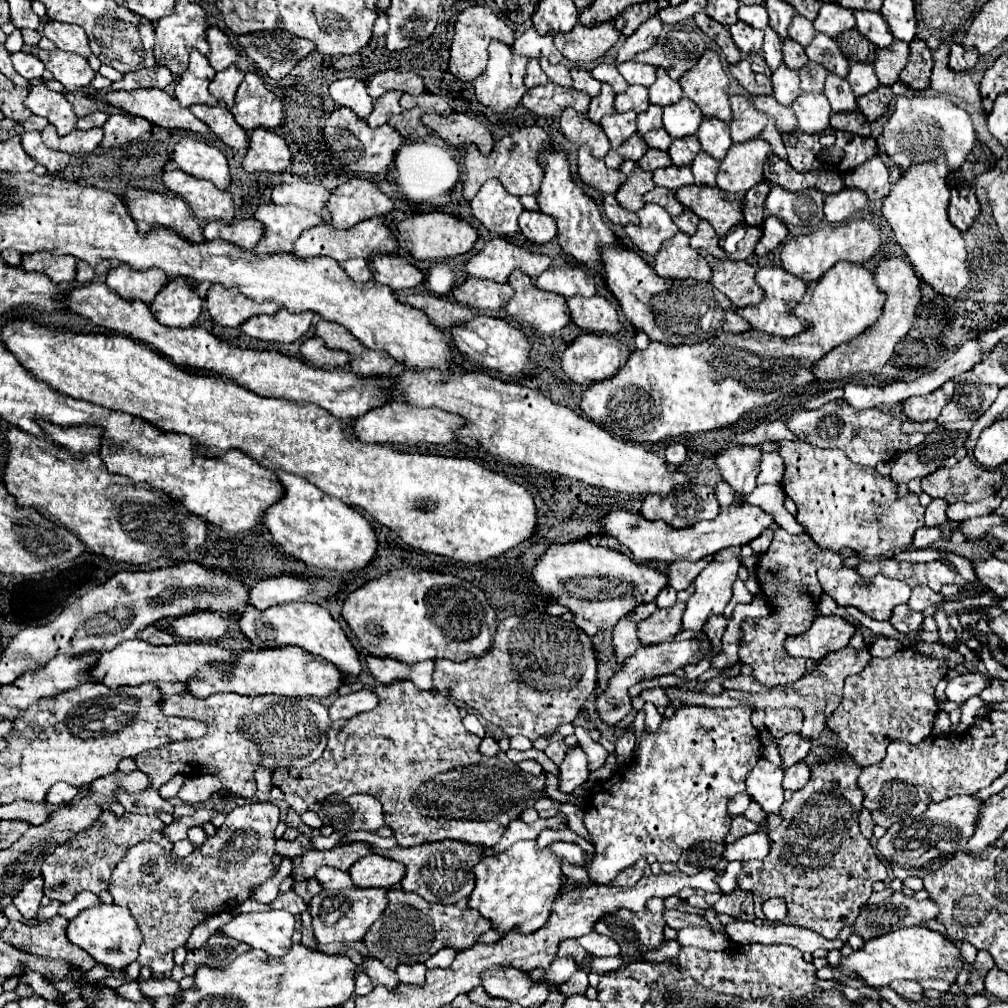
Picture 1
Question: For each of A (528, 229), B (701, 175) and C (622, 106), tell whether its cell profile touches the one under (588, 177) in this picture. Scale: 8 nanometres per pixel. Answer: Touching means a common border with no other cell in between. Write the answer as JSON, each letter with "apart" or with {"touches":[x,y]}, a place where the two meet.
{"A":"apart","B":"apart","C":"apart"}

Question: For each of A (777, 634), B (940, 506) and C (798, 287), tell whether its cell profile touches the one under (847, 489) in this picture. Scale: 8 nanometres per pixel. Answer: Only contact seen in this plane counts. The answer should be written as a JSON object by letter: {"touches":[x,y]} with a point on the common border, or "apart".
{"A":{"touches":[820,545]},"B":{"touches":[924,516]},"C":"apart"}

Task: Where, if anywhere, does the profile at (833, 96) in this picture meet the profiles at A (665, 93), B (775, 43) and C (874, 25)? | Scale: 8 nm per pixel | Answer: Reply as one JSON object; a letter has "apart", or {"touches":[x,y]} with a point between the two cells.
{"A":"apart","B":"apart","C":"apart"}

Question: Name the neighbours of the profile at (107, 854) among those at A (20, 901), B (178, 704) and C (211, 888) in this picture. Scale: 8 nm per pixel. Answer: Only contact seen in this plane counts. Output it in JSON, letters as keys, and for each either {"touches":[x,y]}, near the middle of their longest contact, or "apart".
{"A":{"touches":[43,885]},"B":{"touches":[140,815]},"C":{"touches":[130,847]}}

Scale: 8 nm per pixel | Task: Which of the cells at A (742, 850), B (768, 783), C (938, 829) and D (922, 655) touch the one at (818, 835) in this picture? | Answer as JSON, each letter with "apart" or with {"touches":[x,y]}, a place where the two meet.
{"A":{"touches":[766,855]},"B":{"touches":[778,811]},"C":{"touches":[881,859]},"D":{"touches":[851,755]}}

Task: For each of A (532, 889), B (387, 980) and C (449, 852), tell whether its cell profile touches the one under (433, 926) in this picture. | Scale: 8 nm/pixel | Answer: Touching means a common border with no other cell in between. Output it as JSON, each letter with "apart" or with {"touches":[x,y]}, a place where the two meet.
{"A":{"touches":[481,915]},"B":{"touches":[381,961]},"C":{"touches":[426,899]}}

